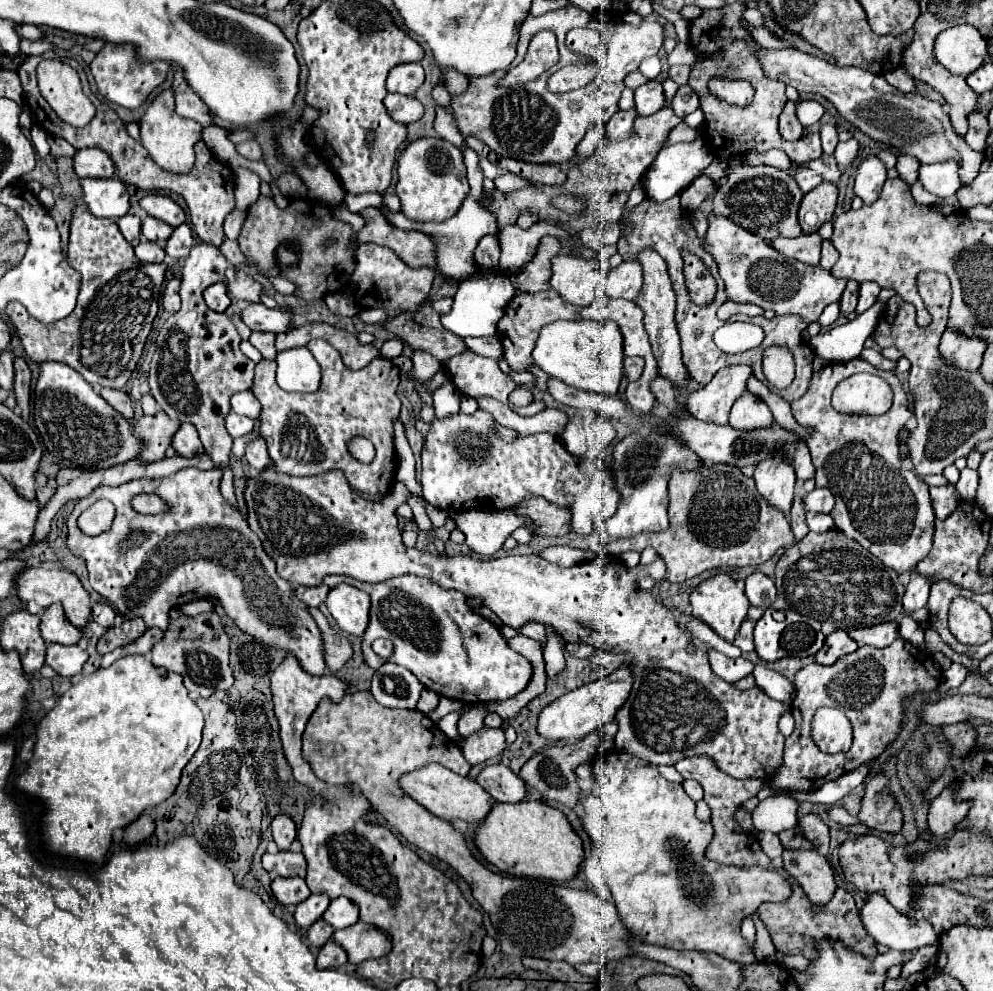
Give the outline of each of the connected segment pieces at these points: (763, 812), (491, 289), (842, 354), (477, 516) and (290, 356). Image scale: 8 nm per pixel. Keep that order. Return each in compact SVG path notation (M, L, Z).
M787 793L767 797L753 811L753 827L757 831L781 833L797 825L797 801Z
M485 271L459 285L457 295L453 297L453 309L449 315L441 317L445 329L453 331L459 337L489 337L497 333L497 321L503 317L507 303L513 299L515 287L507 273L503 271Z
M875 303L871 309L867 309L863 315L855 317L853 321L833 327L831 331L819 333L817 337L811 337L809 345L819 357L825 357L827 361L835 361L835 363L843 363L859 357L865 339L873 333L883 307L885 307L883 303Z
M457 511L451 513L457 529L467 535L467 545L473 553L495 555L518 527L533 532L533 523L523 521L513 511Z
M307 347L287 349L277 355L277 383L285 391L313 393L321 383L321 367Z

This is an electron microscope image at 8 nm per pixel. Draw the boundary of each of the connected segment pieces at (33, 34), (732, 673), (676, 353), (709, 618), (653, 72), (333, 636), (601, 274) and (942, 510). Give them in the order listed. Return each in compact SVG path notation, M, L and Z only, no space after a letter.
M19 25L17 27L19 35L25 39L45 39L45 31L39 27L31 27L31 25Z
M709 649L709 663L711 663L713 673L717 677L721 677L723 681L729 681L729 683L739 681L753 671L753 663L747 663L743 657L731 659L731 657L715 651L715 649Z
M651 247L641 249L637 259L643 265L645 283L643 283L643 291L639 293L635 303L639 303L639 307L645 311L643 323L645 323L645 331L649 335L649 341L651 341L653 355L657 359L659 375L667 377L673 385L681 385L689 379L689 373L687 373L687 369L681 361L681 341L679 341L679 333L677 333L677 327L675 327L675 293L673 293L673 287L671 287L671 279L667 275L667 263Z
M719 573L707 581L703 581L693 593L691 593L691 605L693 605L693 617L697 617L699 621L703 621L705 625L709 625L719 637L723 637L725 641L733 641L735 635L739 633L741 623L747 617L747 609L749 609L749 601L743 589L737 587L735 579L729 577L727 573Z
M653 55L653 57L647 57L647 59L643 59L643 63L641 63L639 71L641 71L641 73L647 77L647 79L655 79L655 77L659 75L659 71L661 71L659 57L657 57L657 55Z
M309 609L309 613L315 619L315 623L321 631L321 637L323 637L325 663L329 665L331 673L339 673L343 663L353 655L353 649L345 637L341 637L335 629L331 629L331 625L327 623L327 619L323 617L323 613L319 609Z
M557 255L551 259L553 263L553 277L551 277L551 287L569 303L573 305L589 305L595 301L595 297L601 293L601 279L607 277L609 273L609 263L601 263L599 259L581 259L581 257L569 257L569 255Z
M953 485L931 487L931 501L933 501L933 511L935 511L937 519L945 519L959 505L959 495Z

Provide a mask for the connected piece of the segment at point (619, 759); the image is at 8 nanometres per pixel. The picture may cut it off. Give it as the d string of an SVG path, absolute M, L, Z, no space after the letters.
M611 751L603 754L601 759L597 759L593 763L593 775L595 775L595 789L581 799L581 805L585 809L585 831L587 835L597 843L597 847L601 849L601 867L603 867L603 875L605 875L605 881L613 893L613 899L615 899L615 905L617 905L617 911L623 919L623 923L627 925L627 929L631 929L637 937L641 937L643 941L651 943L651 945L659 945L659 947L671 947L677 951L701 951L701 953L717 953L725 959L731 959L731 961L737 961L741 965L751 965L751 945L747 939L743 939L739 927L741 927L741 919L745 915L751 915L757 911L757 907L765 901L771 901L771 903L781 903L785 899L789 899L791 895L791 883L789 879L785 879L783 875L779 875L775 869L763 869L763 867L731 867L731 865L721 865L721 863L715 863L715 861L709 861L705 857L705 849L707 845L711 843L713 839L713 827L709 823L701 823L697 817L695 817L695 801L687 797L687 793L683 791L683 787L679 783L671 783L667 779L663 779L659 773L657 773L657 767L655 765L645 765L643 767L643 761L635 755L629 755L623 751Z

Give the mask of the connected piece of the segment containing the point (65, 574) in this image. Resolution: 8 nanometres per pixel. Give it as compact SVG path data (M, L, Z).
M29 567L23 571L17 579L17 597L27 603L27 601L37 601L39 607L49 607L51 603L63 603L67 619L83 629L91 621L91 607L89 607L89 593L83 589L81 581L77 579L75 573L69 571L59 571L59 569L47 569L47 567Z

